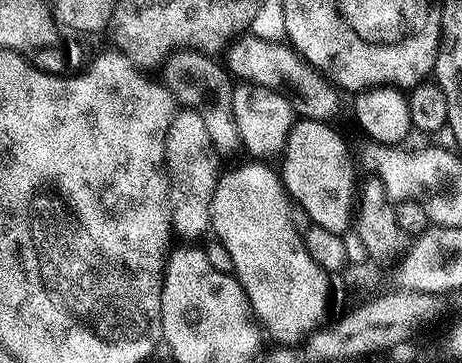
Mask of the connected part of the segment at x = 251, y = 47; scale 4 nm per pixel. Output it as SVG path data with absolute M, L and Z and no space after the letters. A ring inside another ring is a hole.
M242 35L229 46L223 61L238 82L274 89L289 98L293 102L293 111L298 118L329 123L341 109L342 94L338 86L288 43L268 42L267 39Z

